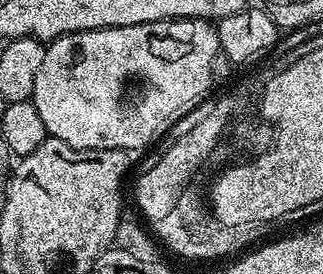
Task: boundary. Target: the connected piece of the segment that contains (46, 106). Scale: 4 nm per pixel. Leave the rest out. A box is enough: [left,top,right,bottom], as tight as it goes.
[32,19,220,153]

